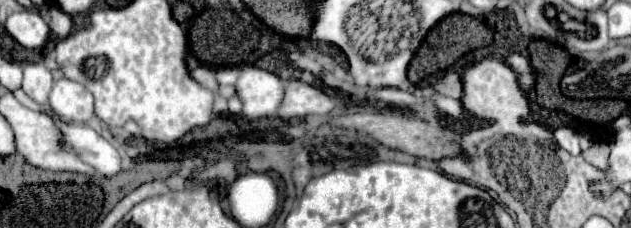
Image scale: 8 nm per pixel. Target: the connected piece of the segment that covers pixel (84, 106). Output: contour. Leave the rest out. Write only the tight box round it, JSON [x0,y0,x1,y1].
[49,77,95,123]

